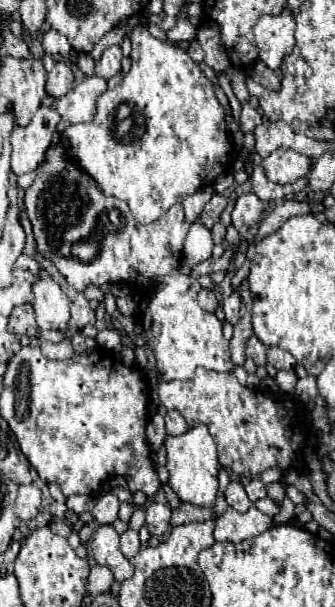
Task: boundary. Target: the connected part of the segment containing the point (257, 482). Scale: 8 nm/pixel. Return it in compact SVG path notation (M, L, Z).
M259 477L251 479L249 483L245 483L245 491L247 491L247 495L249 495L249 499L251 499L253 503L255 503L257 499L263 499L263 497L267 497L265 485L263 485L263 481L261 481Z

